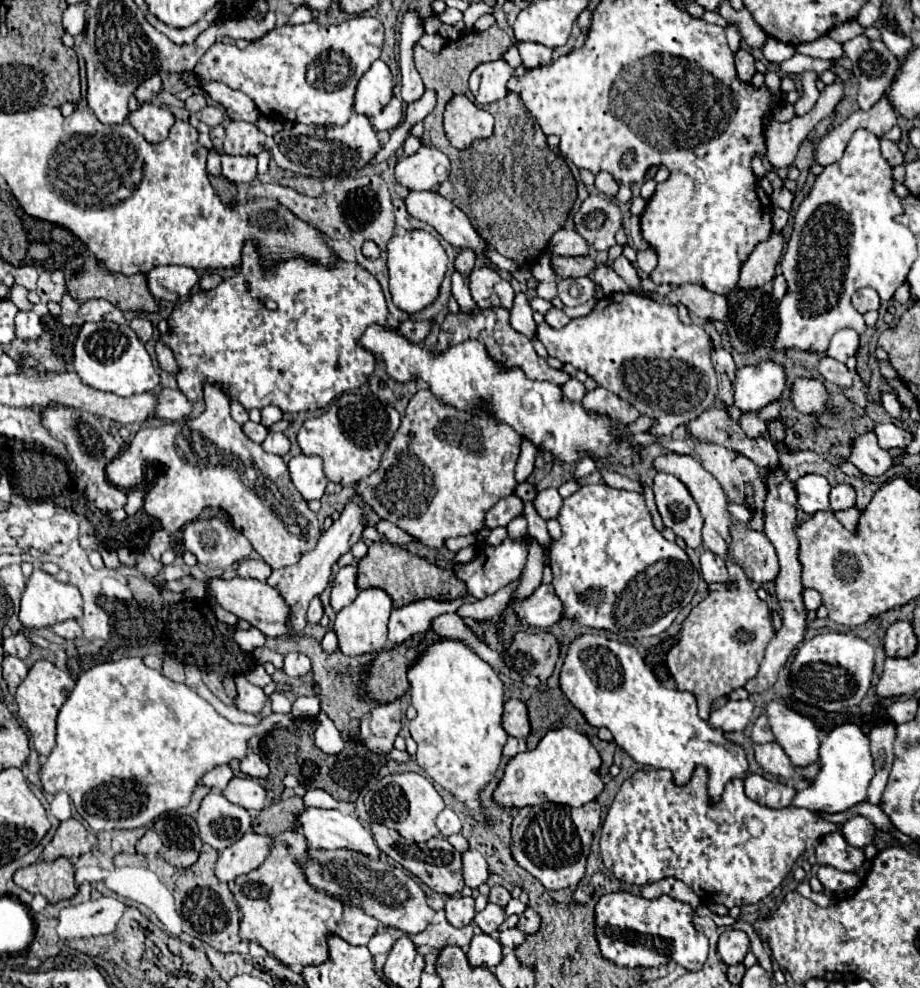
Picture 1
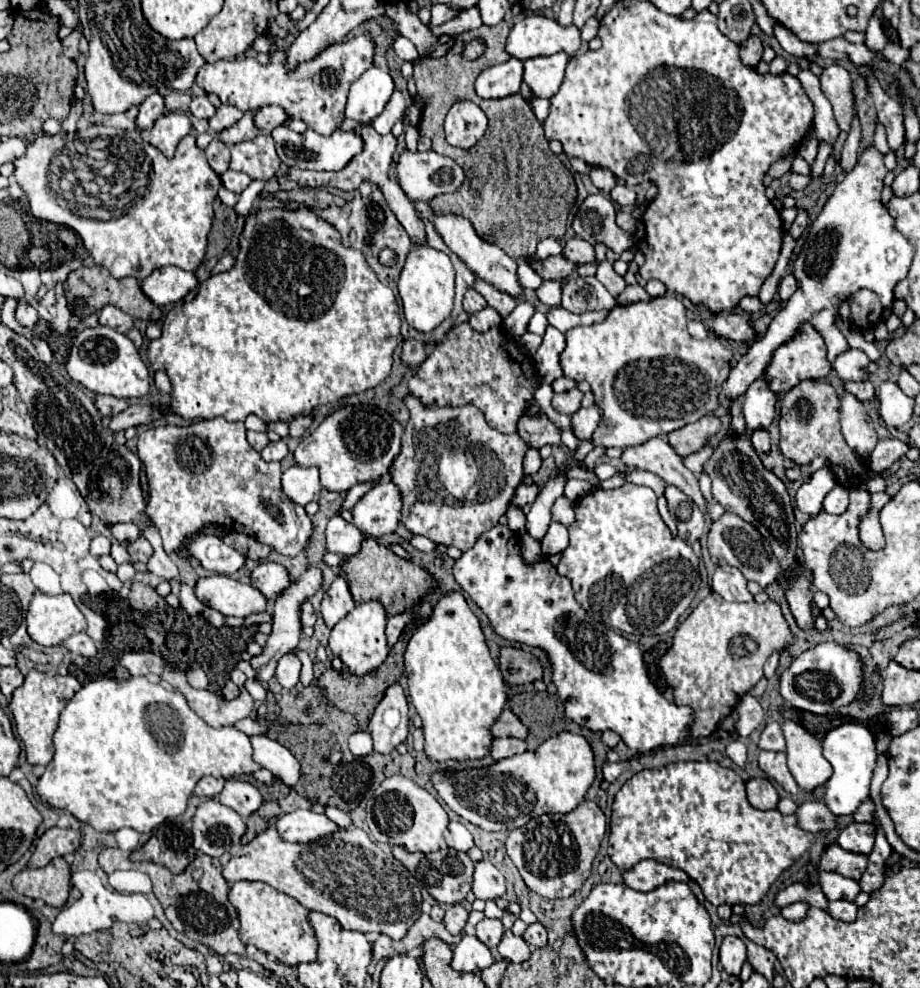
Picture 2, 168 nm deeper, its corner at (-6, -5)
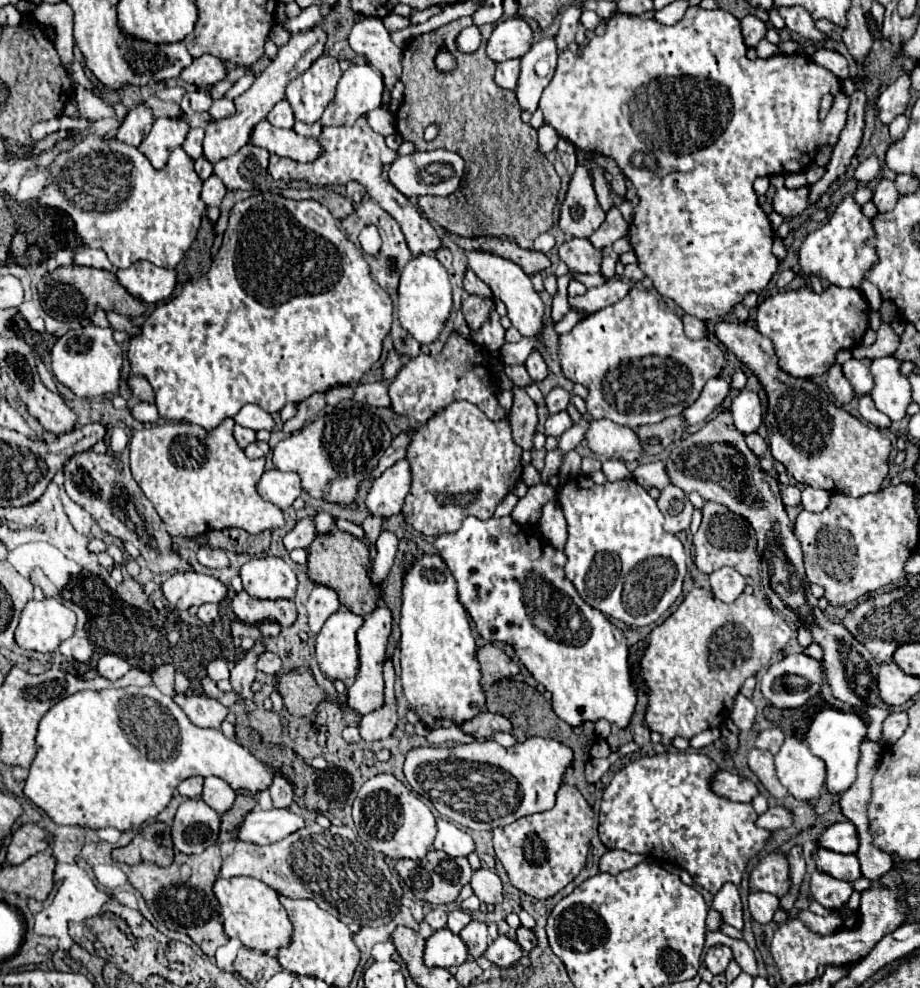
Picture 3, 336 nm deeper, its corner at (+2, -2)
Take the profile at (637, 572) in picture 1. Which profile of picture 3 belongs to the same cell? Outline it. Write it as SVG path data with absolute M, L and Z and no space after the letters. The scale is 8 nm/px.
M582 474L570 478L558 490L558 504L568 522L568 542L564 548L568 562L564 570L576 586L578 594L590 606L602 610L606 616L626 622L628 626L654 624L682 592L682 580L686 576L686 554L682 542L664 530L664 516L648 490L632 478L598 486L590 476Z

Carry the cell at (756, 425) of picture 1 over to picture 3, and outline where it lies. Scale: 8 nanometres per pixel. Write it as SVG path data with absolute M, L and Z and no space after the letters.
M756 432L746 436L746 444L748 444L748 448L750 448L756 456L762 456L762 454L766 452L766 448L768 448L766 442L764 442L764 438L762 438L760 434L756 434Z

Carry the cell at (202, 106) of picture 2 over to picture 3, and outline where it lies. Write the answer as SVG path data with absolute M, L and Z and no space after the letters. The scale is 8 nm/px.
M204 88L204 90L196 90L196 92L186 92L182 102L180 102L180 108L184 110L186 116L192 116L196 112L204 112L212 106L212 96L210 92Z

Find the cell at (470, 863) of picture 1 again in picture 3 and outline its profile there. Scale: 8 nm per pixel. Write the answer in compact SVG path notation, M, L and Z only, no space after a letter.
M480 868L474 872L470 884L472 884L474 894L482 902L486 902L486 904L500 904L502 902L502 882L500 882L498 874Z

